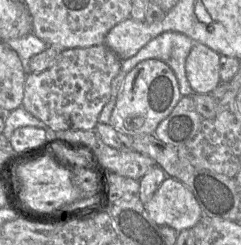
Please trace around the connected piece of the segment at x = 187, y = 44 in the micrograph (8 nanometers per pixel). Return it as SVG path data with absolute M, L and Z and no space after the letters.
M175 31L161 33L150 40L139 52L129 59L122 60L121 71L128 73L138 63L147 59L158 59L165 62L173 70L182 96L194 94L187 76L186 59L194 41L187 35Z

